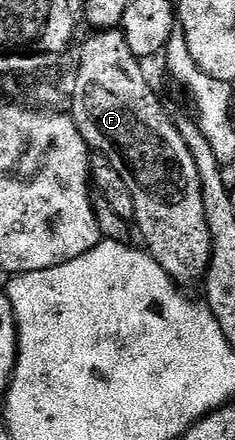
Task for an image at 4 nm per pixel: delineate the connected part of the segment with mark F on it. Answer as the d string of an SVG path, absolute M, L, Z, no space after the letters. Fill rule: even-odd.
M123 30L96 31L84 43L80 51L80 68L76 71L76 84L70 87L70 114L78 125L82 137L93 152L105 155L122 173L122 181L130 185L134 193L135 226L140 226L143 246L162 269L181 288L188 289L191 283L199 284L208 271L212 256L212 238L206 225L206 213L202 209L202 181L198 177L198 165L182 141L173 116L164 112L158 96L152 92L144 76L141 60L130 49Z

